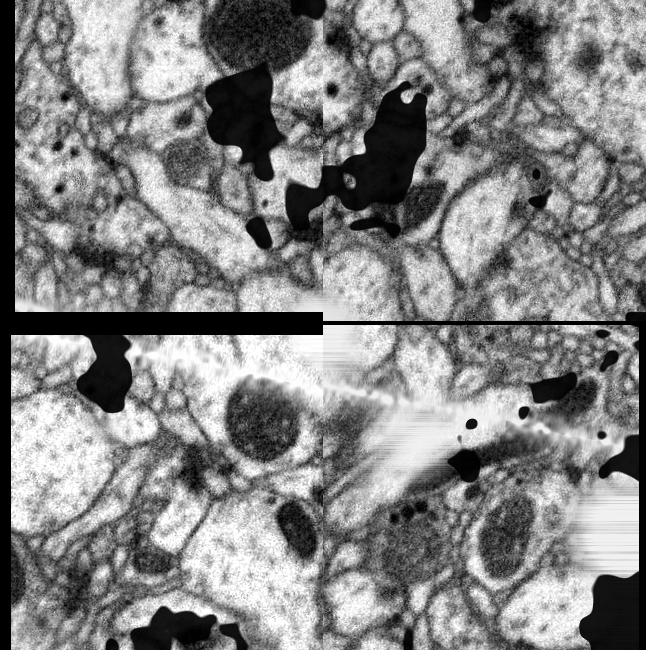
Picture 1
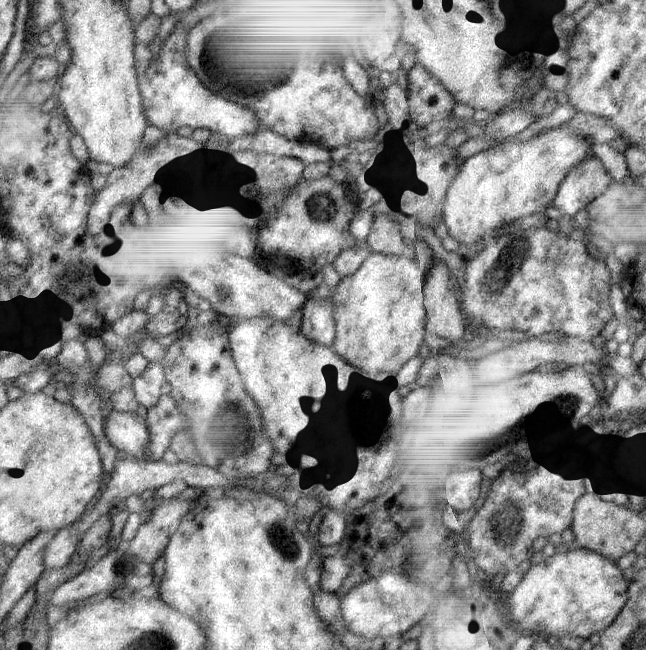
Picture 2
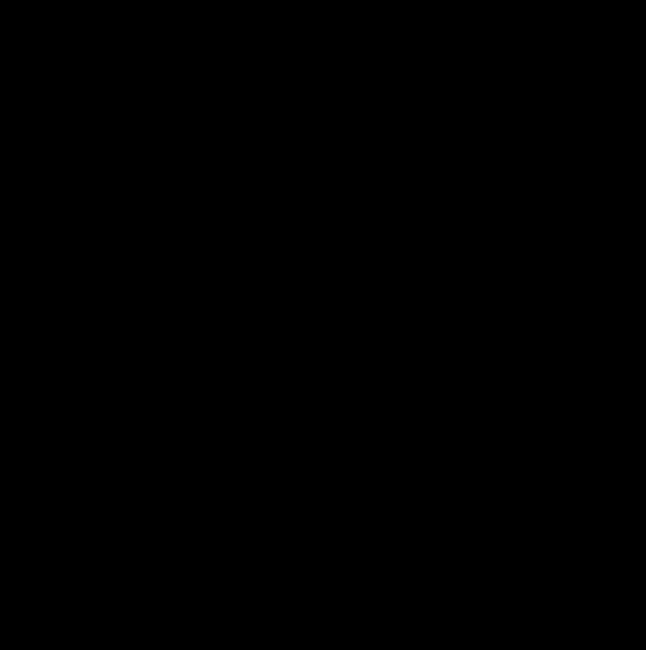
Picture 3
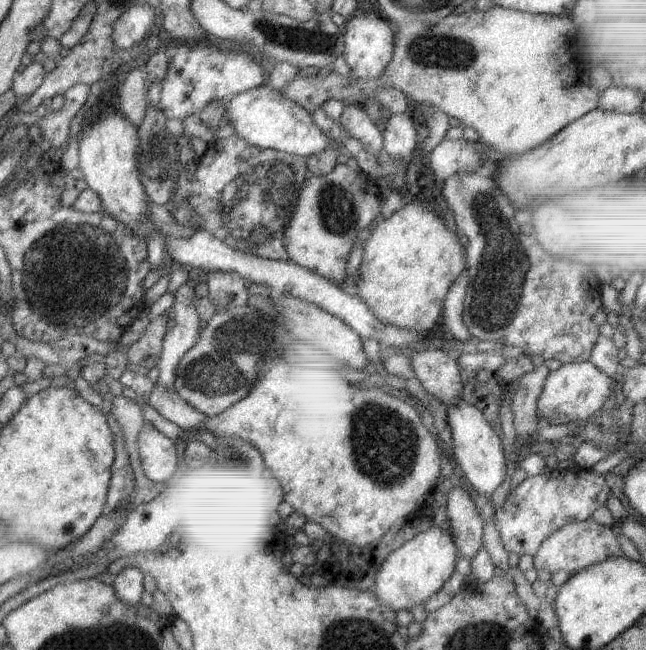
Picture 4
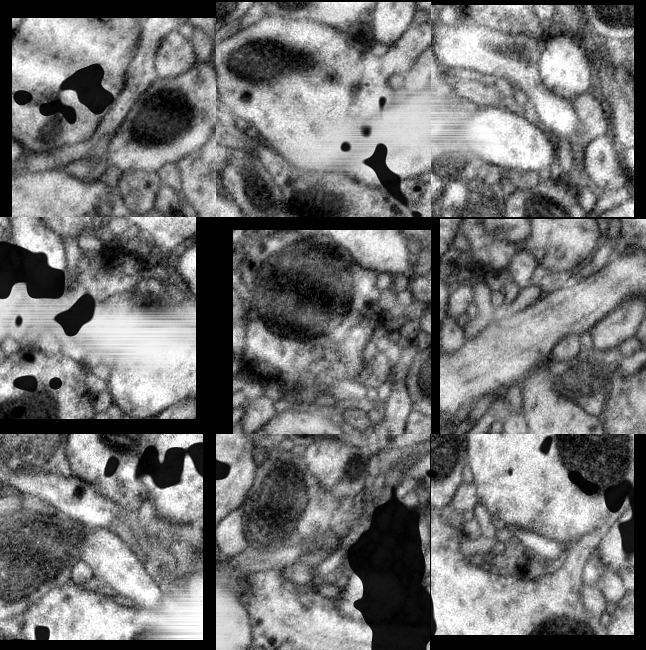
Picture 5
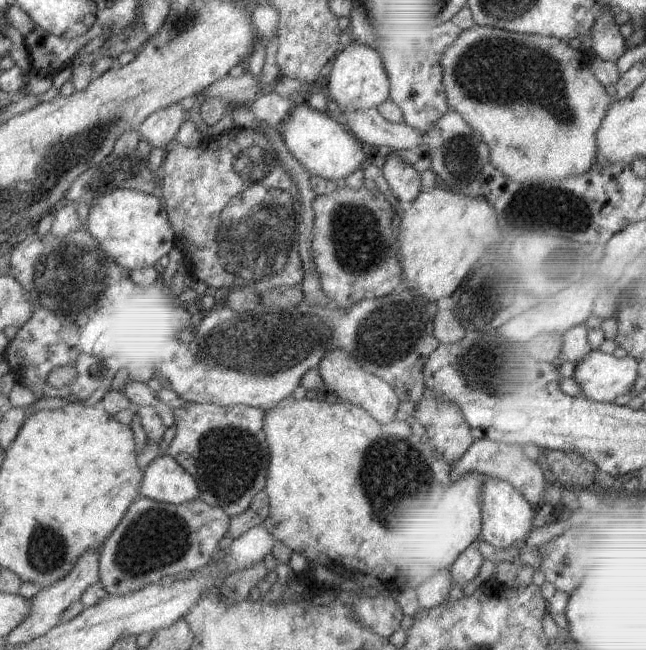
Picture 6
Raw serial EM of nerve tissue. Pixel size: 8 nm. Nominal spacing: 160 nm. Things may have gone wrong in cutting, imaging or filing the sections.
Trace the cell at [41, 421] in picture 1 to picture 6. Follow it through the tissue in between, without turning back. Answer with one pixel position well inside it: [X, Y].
[65, 482]

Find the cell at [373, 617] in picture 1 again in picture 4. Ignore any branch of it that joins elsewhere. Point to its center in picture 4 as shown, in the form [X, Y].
[411, 576]

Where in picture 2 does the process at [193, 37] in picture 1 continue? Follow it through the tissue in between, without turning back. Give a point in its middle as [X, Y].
[171, 97]

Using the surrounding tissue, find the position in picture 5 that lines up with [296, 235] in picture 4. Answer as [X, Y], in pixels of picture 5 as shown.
[68, 441]

